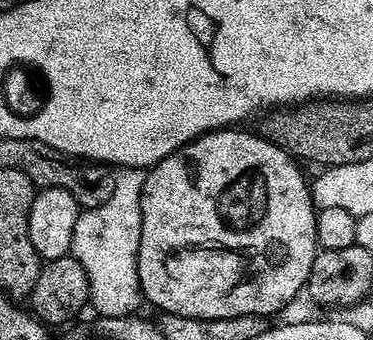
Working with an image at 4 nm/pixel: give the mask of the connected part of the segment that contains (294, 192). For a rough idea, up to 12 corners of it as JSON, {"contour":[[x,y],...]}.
{"contour":[[213,130],[148,167],[144,301],[270,316],[319,249],[298,159]]}

